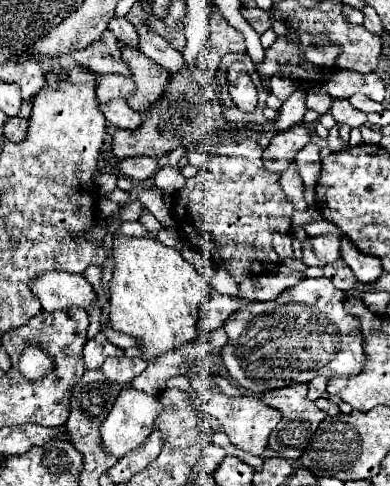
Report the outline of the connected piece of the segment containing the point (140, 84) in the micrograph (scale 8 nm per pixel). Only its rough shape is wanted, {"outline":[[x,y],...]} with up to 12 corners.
{"outline":[[124,47],[122,59],[136,83],[128,105],[144,113],[164,95],[170,75],[164,67]]}

